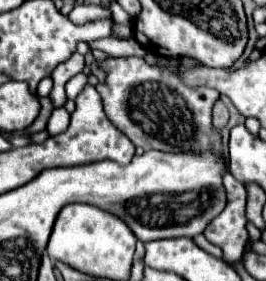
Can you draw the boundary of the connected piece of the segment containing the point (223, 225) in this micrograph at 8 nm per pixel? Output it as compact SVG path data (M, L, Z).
M225 173L223 185L227 189L227 207L225 211L215 217L209 227L205 229L205 237L223 249L225 263L233 265L241 259L243 247L247 243L247 217L245 217L245 203L247 203L247 189L243 183L235 181L231 173Z

